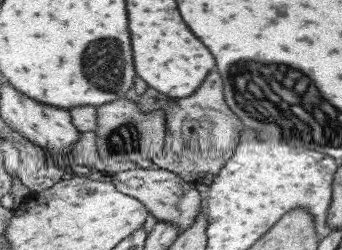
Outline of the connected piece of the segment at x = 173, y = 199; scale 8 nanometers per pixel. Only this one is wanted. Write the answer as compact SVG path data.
M134 169L114 174L113 184L117 190L140 199L149 209L149 213L157 220L178 226L179 232L192 228L199 215L206 211L207 203L200 190L192 183L184 182L180 176L162 169Z

